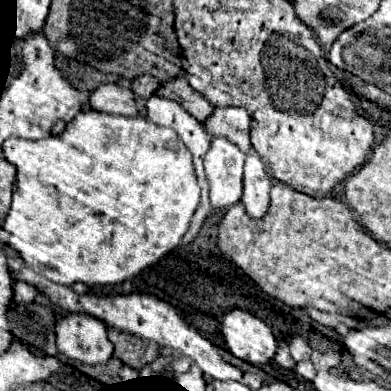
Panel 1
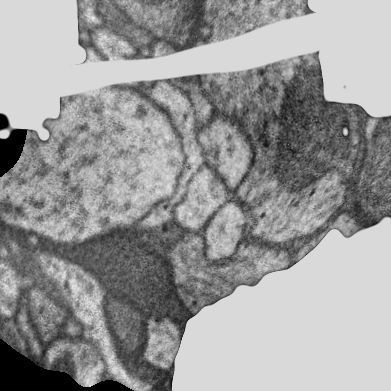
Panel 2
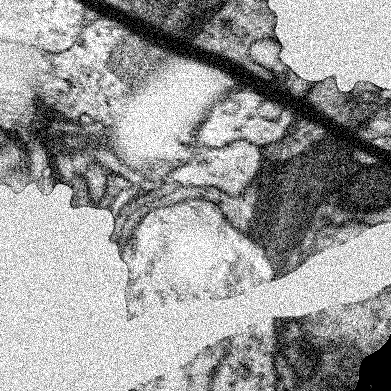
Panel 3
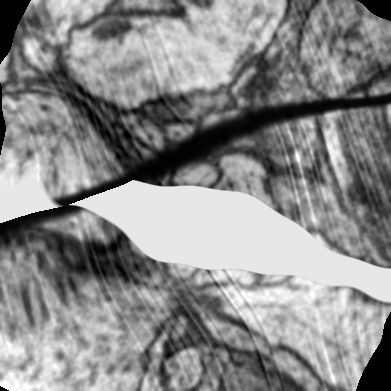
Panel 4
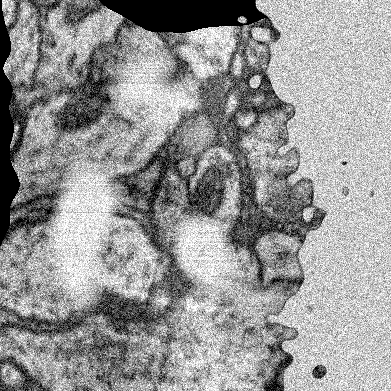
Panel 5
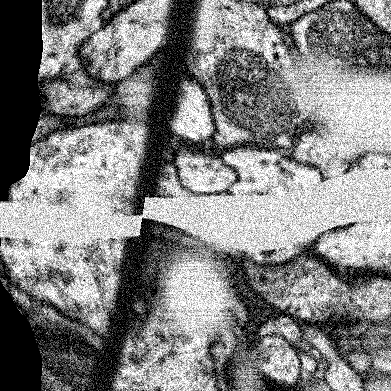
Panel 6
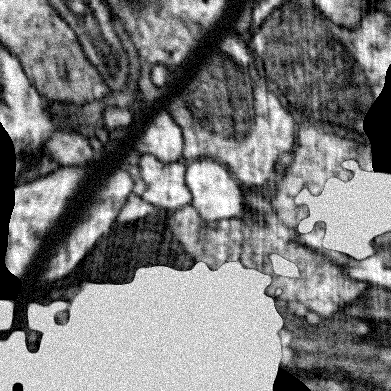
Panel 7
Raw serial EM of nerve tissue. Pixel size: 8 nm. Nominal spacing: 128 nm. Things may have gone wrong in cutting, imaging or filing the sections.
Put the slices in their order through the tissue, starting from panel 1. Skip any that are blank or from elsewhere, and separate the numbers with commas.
1, 2, 7, 3, 6, 4, 5

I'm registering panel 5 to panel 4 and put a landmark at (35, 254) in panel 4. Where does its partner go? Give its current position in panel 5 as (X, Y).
(135, 350)

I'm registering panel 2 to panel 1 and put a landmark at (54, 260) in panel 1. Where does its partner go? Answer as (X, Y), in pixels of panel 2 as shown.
(12, 198)

